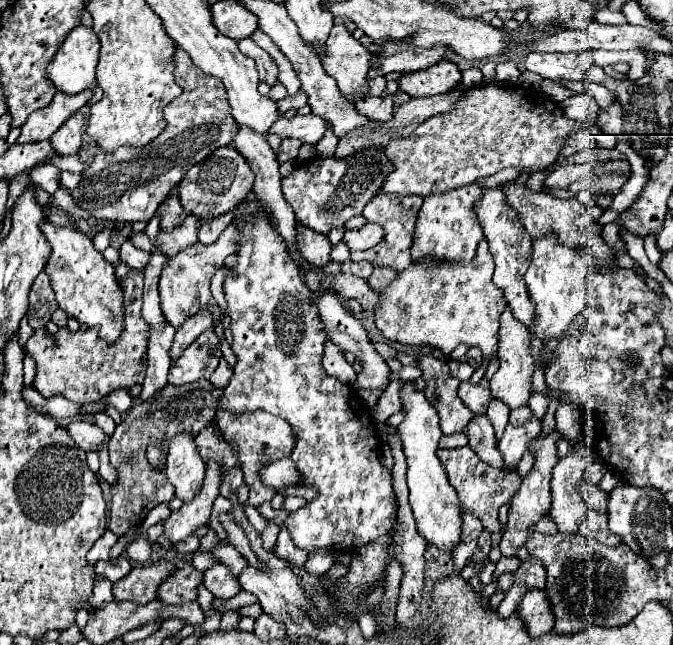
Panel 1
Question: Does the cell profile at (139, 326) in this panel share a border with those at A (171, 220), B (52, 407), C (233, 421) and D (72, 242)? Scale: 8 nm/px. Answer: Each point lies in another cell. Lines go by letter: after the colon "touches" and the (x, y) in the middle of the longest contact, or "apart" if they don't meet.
A: apart
B: touches (65, 396)
C: apart
D: touches (123, 318)

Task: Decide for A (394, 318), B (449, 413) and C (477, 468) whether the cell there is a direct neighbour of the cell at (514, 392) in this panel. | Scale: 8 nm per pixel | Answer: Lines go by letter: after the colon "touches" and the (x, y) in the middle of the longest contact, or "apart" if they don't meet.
A: touches (498, 329)
B: apart
C: apart

